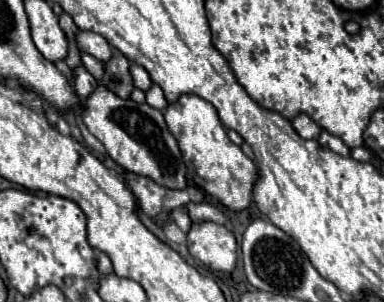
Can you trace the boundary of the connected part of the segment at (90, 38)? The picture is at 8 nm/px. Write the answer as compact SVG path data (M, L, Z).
M79 31L77 33L77 47L79 47L79 51L85 51L85 53L97 57L103 63L111 59L111 45L103 37L99 37L97 33Z

